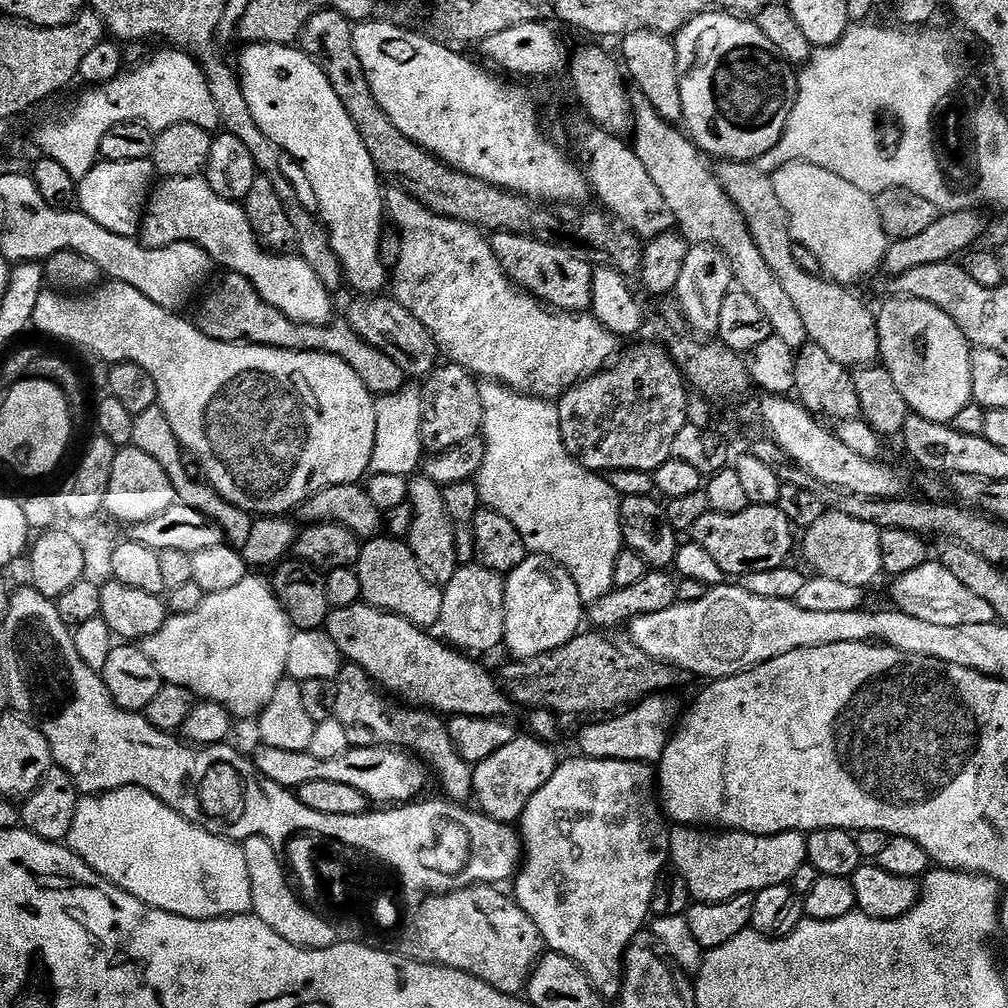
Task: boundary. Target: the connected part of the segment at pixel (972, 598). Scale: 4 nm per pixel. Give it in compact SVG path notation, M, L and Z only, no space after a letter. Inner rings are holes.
M929 562L918 566L918 570L910 570L910 574L902 574L891 581L892 600L897 609L914 618L922 618L922 622L934 622L934 626L978 626L979 624L997 623L992 607L978 594L973 594L950 570L946 570L938 562Z

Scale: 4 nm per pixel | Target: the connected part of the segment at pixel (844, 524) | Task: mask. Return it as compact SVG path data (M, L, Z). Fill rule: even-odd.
M828 510L803 533L804 556L812 563L815 575L867 589L868 584L881 579L884 570L880 533L881 529L870 522L858 522L858 518L850 518L842 510Z

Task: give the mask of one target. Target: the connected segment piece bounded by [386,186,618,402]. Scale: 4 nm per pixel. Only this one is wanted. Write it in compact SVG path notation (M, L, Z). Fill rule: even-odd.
M392 186L386 192L386 216L389 221L392 220L400 227L400 240L398 239L398 255L394 267L390 272L390 292L391 295L406 310L410 310L410 314L414 314L414 318L418 318L418 322L422 322L422 326L426 326L426 330L434 338L437 349L441 353L448 355L447 359L453 364L462 366L466 371L471 372L477 378L487 378L489 381L502 384L506 388L511 388L514 392L521 392L524 396L535 396L538 400L546 400L549 402L559 401L564 393L571 390L573 386L580 383L581 380L588 376L594 376L597 372L603 372L605 368L613 363L614 357L617 355L616 344L617 337L613 336L598 323L595 316L591 314L561 314L556 310L549 310L545 305L541 304L535 296L528 295L527 292L516 287L508 275L502 270L502 266L498 262L498 258L494 254L489 237L483 231L469 224L463 224L457 220L451 220L445 216L434 214L430 210L426 210L426 206L422 206L422 202L415 200L410 194L406 194L402 189ZM544 352L548 352L548 356L552 359L552 376L544 369Z

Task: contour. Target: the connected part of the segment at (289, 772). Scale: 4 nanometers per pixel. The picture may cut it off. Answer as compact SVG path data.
M264 744L256 752L256 768L261 777L291 790L299 790L306 786L306 782L342 782L342 786L354 786L354 790L368 797L369 801L376 803L377 800L382 804L380 806L407 805L420 798L416 796L423 794L424 787L430 781L429 769L419 759L395 746L372 747L376 748L356 746L342 758L323 760L314 758L308 751L278 750Z

